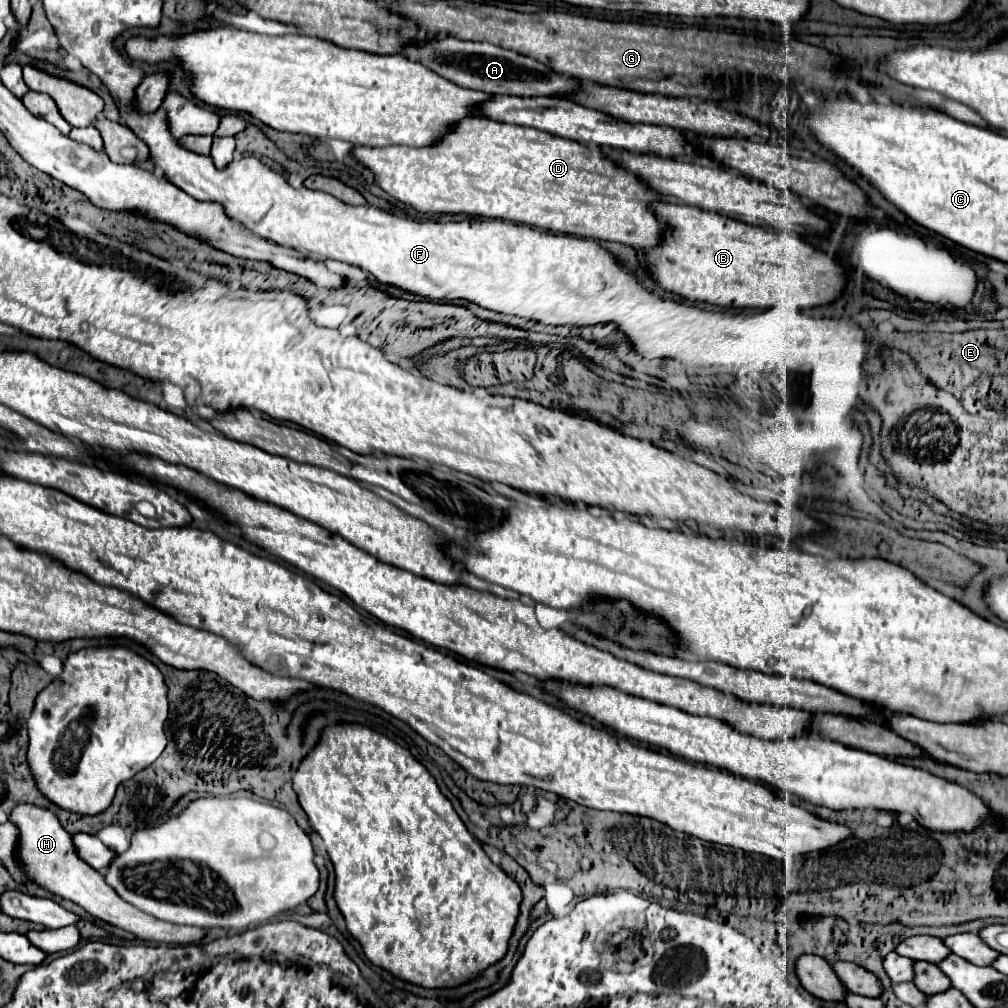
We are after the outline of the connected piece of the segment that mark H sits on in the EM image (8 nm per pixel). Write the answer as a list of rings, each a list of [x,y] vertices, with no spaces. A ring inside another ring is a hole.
[[[17,804],[11,810],[9,820],[19,828],[21,842],[17,842],[17,848],[19,848],[17,864],[21,864],[21,870],[25,872],[25,876],[31,884],[35,884],[35,886],[39,886],[51,894],[57,894],[65,900],[71,900],[71,902],[79,904],[81,908],[85,908],[91,916],[105,920],[117,928],[123,928],[123,930],[135,934],[137,938],[143,938],[143,940],[167,942],[167,944],[193,944],[205,936],[203,928],[177,926],[177,924],[161,922],[161,920],[141,912],[133,904],[125,902],[105,882],[103,872],[97,872],[95,868],[85,864],[77,856],[73,842],[71,842],[71,834],[65,832],[65,828],[59,824],[57,816],[51,810],[47,810],[43,806],[35,806],[35,804]]]

